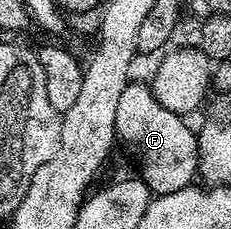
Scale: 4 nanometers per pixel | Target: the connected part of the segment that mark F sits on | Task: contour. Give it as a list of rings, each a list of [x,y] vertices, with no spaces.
[[[129,82],[118,99],[115,116],[117,140],[138,161],[139,176],[155,196],[189,188],[199,172],[199,136],[186,122],[183,116],[162,107],[151,88],[143,82]]]

